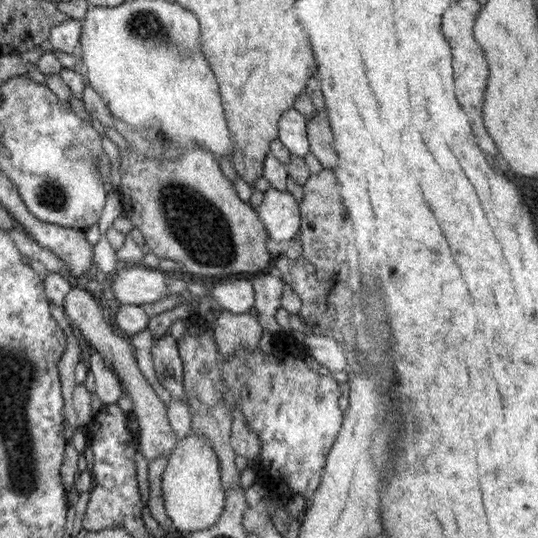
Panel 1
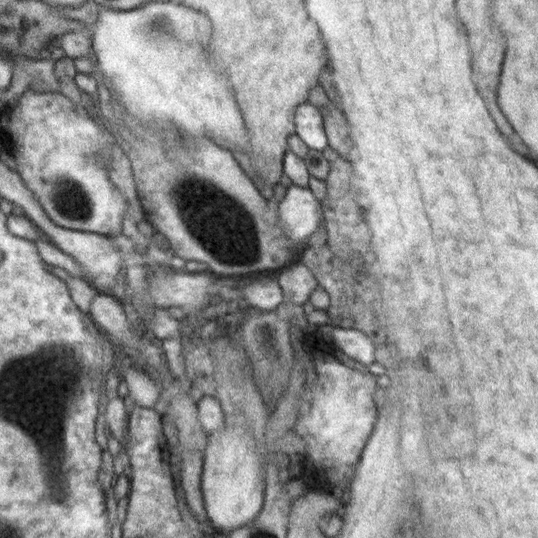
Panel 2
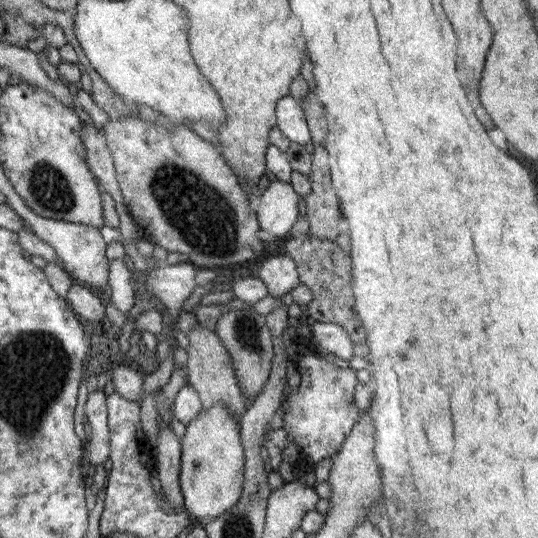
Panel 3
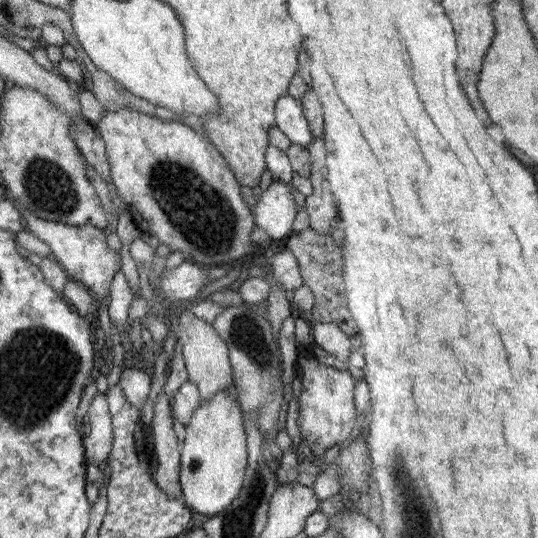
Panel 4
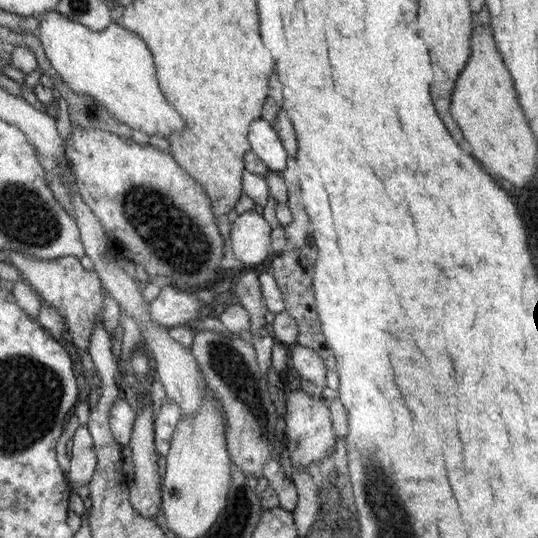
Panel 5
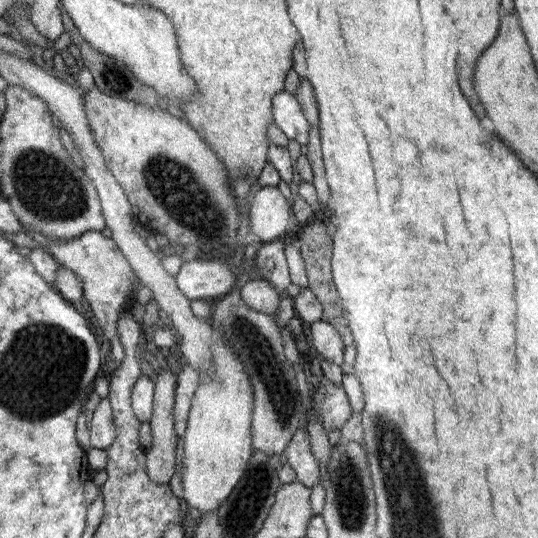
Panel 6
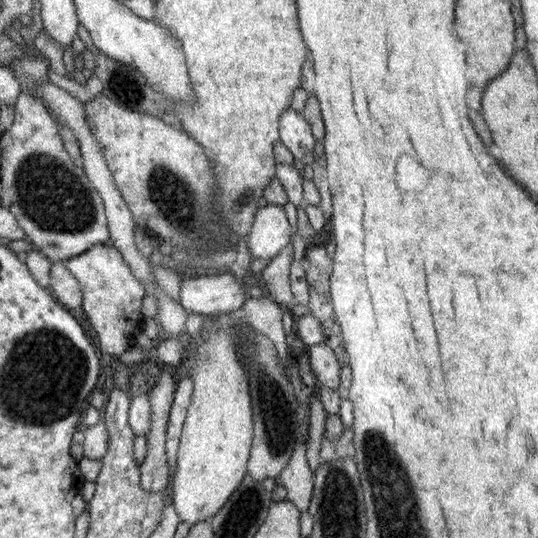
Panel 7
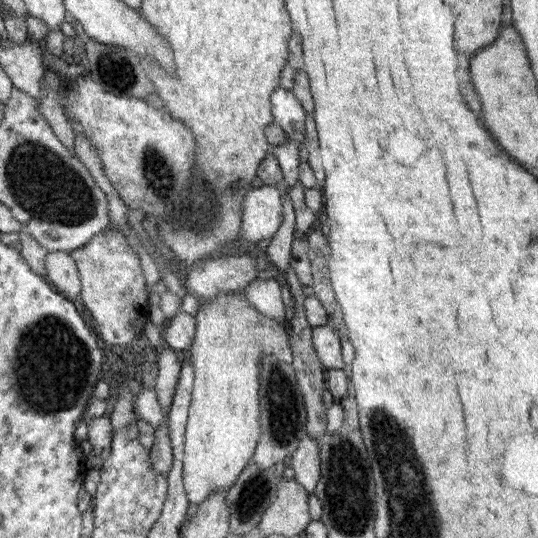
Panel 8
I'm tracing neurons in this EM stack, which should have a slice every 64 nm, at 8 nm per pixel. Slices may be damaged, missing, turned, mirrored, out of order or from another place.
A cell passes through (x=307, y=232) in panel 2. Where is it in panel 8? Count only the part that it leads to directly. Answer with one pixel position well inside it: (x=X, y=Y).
(x=262, y=214)

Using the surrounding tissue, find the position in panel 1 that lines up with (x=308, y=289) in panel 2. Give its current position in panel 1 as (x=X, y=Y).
(x=282, y=293)

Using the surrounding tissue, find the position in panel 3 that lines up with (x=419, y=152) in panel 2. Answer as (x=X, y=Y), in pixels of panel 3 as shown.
(x=402, y=147)

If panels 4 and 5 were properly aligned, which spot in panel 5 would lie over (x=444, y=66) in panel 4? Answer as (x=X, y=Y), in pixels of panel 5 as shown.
(x=418, y=88)

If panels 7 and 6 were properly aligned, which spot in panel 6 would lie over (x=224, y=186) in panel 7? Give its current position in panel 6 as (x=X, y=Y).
(x=218, y=169)

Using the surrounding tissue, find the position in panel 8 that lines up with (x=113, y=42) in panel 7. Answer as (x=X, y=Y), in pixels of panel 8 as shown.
(x=101, y=30)

